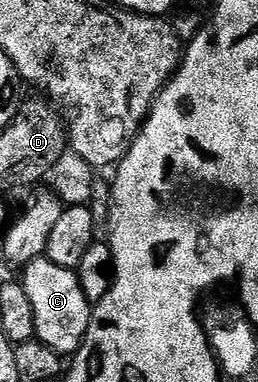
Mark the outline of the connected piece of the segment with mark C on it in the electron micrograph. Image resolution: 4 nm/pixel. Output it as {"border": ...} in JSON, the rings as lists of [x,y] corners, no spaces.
{"border":[[[41,258],[26,265],[22,276],[26,295],[30,297],[30,306],[34,306],[35,339],[50,346],[50,350],[60,353],[61,357],[71,357],[86,338],[94,307],[93,301],[88,300],[82,290],[79,275],[71,268]]]}

